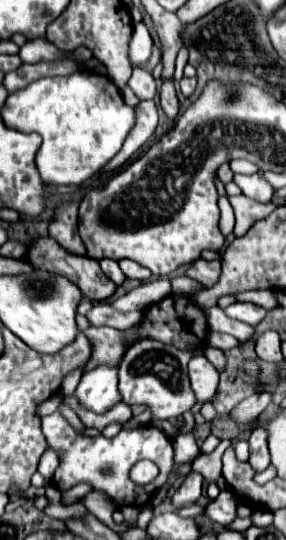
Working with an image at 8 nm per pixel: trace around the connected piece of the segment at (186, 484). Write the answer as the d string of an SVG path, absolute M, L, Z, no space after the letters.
M189 472L185 476L183 484L173 494L173 506L181 508L187 504L193 504L201 496L201 488L203 488L203 476L197 472Z

